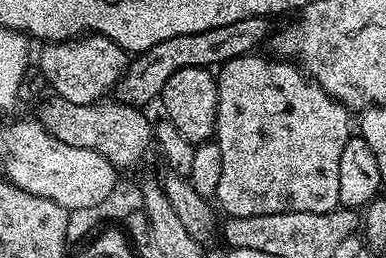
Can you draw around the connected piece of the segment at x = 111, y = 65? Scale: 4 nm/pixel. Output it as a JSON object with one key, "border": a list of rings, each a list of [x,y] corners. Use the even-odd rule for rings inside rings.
{"border":[[[97,34],[73,40],[55,40],[41,45],[42,53],[37,53],[36,64],[57,99],[77,104],[97,104],[115,91],[118,79],[126,73],[127,53],[107,36]]]}

